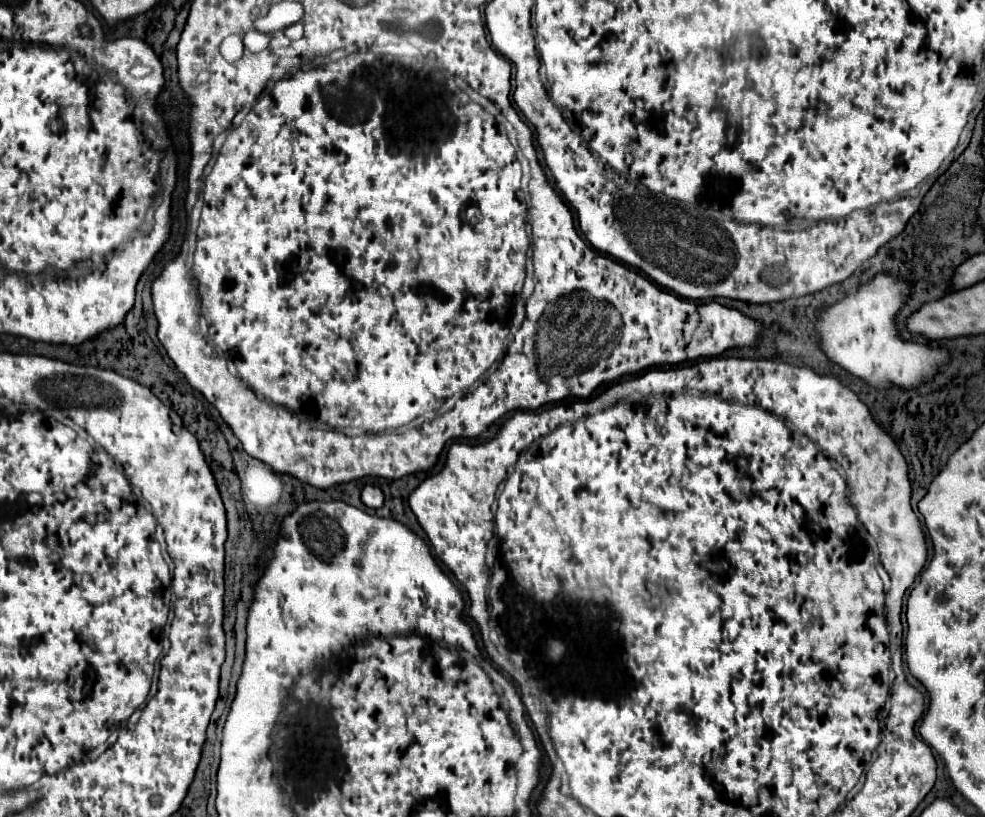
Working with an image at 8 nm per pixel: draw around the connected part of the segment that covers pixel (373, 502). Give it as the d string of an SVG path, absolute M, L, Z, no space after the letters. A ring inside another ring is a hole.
M367 485L361 493L361 501L369 507L369 509L379 509L383 505L383 491L375 485Z

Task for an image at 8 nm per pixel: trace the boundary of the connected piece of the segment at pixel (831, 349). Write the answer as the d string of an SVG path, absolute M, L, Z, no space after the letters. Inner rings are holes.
M887 273L877 275L867 285L861 285L855 295L847 295L841 303L835 303L827 311L821 311L817 321L821 349L833 363L879 389L885 389L887 385L909 389L931 379L931 369L947 363L949 353L945 349L931 349L899 339L893 317L907 295L909 285L893 279Z

